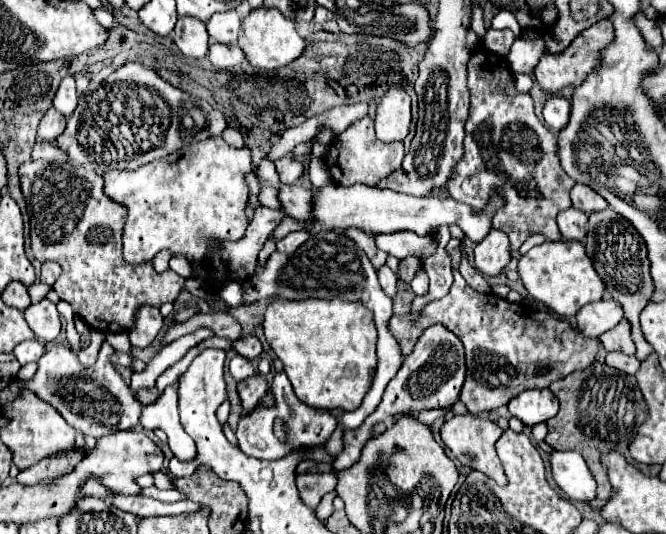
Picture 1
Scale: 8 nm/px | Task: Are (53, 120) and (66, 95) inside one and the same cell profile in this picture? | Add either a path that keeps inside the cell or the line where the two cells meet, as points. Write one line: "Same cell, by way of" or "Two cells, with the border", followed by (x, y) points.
Two cells, with the border (52, 106), (57, 111), (59, 111), (61, 115), (64, 115), (68, 118)

